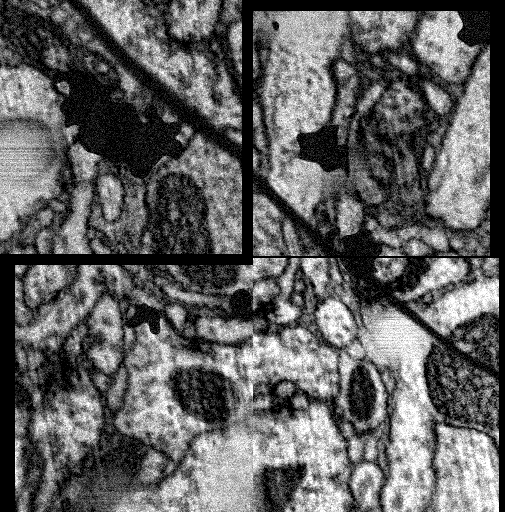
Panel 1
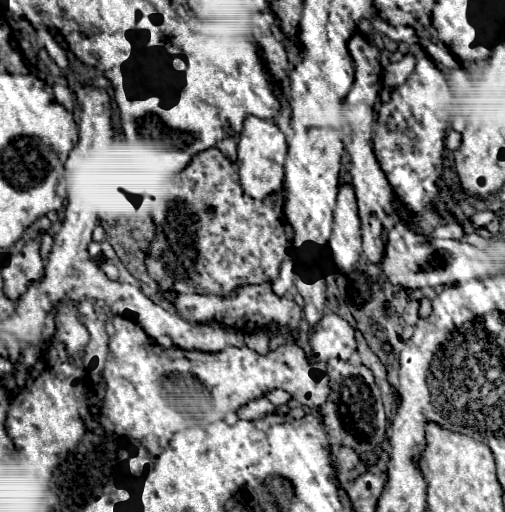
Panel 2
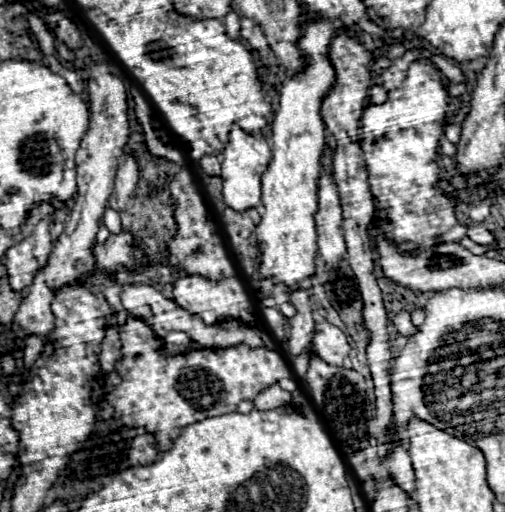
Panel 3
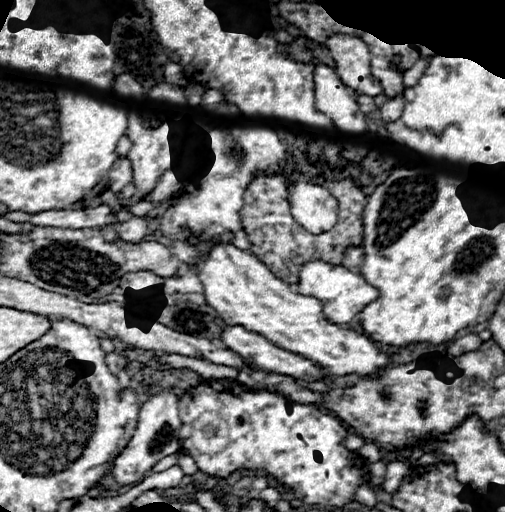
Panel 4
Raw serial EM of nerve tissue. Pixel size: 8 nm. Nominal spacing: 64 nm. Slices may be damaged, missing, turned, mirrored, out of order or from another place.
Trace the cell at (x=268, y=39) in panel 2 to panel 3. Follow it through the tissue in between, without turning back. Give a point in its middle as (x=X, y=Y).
(x=251, y=31)

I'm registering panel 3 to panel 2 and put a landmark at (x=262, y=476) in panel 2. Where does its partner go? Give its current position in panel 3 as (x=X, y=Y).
(x=275, y=469)

